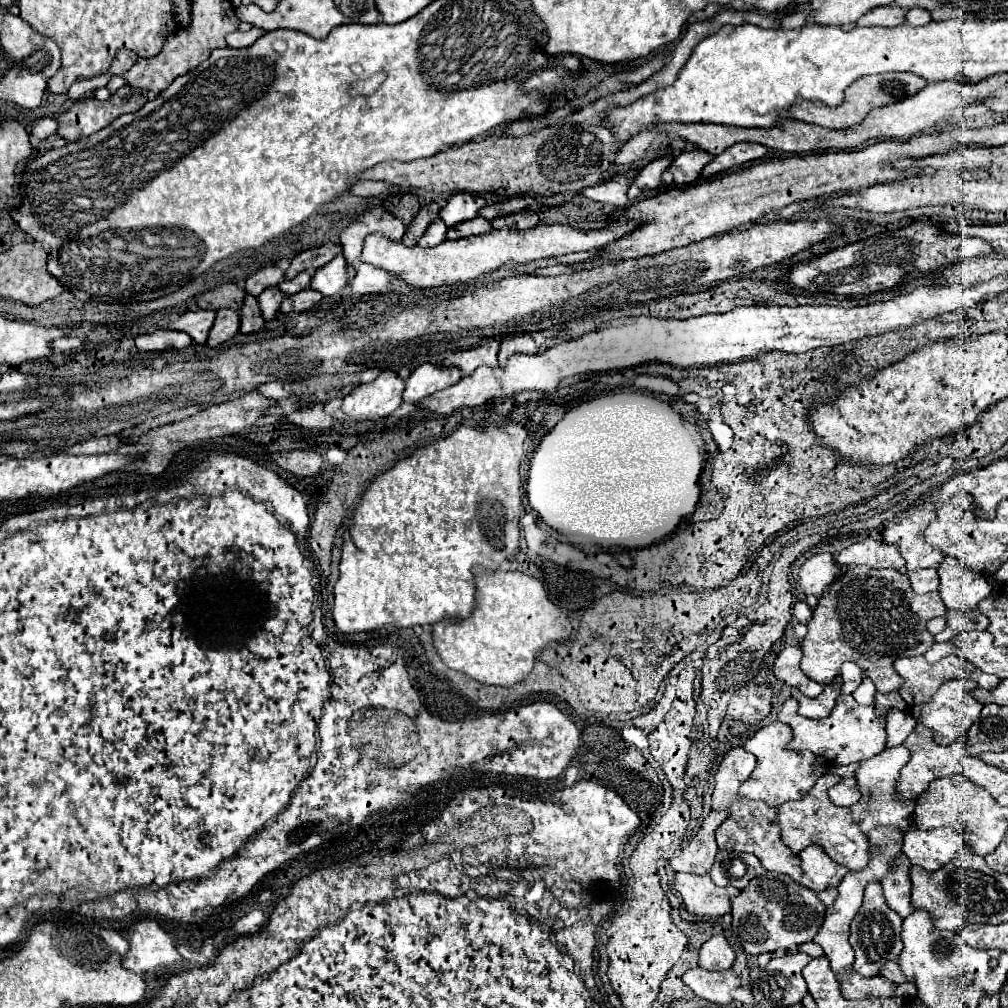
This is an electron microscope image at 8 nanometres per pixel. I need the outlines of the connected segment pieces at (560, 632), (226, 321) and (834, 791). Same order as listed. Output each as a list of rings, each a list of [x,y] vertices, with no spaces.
[[[475,569],[475,607],[473,613],[465,619],[443,619],[433,625],[433,645],[449,669],[461,671],[483,685],[501,685],[511,687],[523,681],[537,659],[537,653],[553,643],[553,641],[567,641],[571,637],[571,623],[567,615],[551,603],[543,585],[521,571],[483,571]]]
[[[219,309],[217,319],[209,331],[207,345],[217,347],[217,345],[225,343],[227,339],[231,339],[237,331],[239,331],[239,313],[233,309]]]
[[[851,777],[851,779],[843,779],[841,783],[837,783],[835,787],[829,789],[829,797],[835,805],[841,805],[841,807],[851,807],[855,805],[859,799],[861,799],[861,793],[859,793],[859,787],[857,787],[857,781]]]

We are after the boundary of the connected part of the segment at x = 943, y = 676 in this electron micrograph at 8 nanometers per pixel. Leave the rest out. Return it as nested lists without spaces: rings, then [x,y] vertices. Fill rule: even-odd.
[[[923,655],[905,657],[905,659],[901,657],[901,659],[895,661],[895,671],[903,677],[903,685],[901,685],[899,693],[901,693],[901,697],[907,701],[909,707],[919,705],[919,703],[927,703],[927,701],[933,697],[933,693],[939,689],[939,685],[941,685],[943,681],[949,681],[949,679],[973,679],[973,681],[977,681],[979,687],[985,687],[985,689],[993,689],[993,687],[997,687],[999,681],[1001,681],[1001,679],[995,677],[995,675],[987,675],[987,673],[975,669],[971,663],[967,663],[965,659],[961,659],[961,657],[957,657],[957,655],[949,655],[949,657],[945,657],[945,659],[937,661],[937,663],[929,663]]]

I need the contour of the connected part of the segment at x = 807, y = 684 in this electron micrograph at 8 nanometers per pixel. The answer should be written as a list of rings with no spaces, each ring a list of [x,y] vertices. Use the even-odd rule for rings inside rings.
[[[785,647],[775,661],[773,673],[783,683],[797,687],[803,695],[817,697],[823,691],[823,685],[807,679],[805,673],[799,669],[799,661],[801,661],[801,649],[799,647]]]

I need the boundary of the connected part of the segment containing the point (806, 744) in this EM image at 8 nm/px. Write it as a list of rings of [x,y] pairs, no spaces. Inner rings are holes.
[[[839,695],[833,713],[827,719],[805,719],[797,713],[797,701],[791,697],[783,703],[779,711],[779,721],[787,723],[793,729],[793,741],[787,745],[793,751],[811,751],[825,757],[831,765],[849,765],[855,761],[869,759],[885,749],[885,721],[877,719],[875,709],[859,705],[853,695]]]

